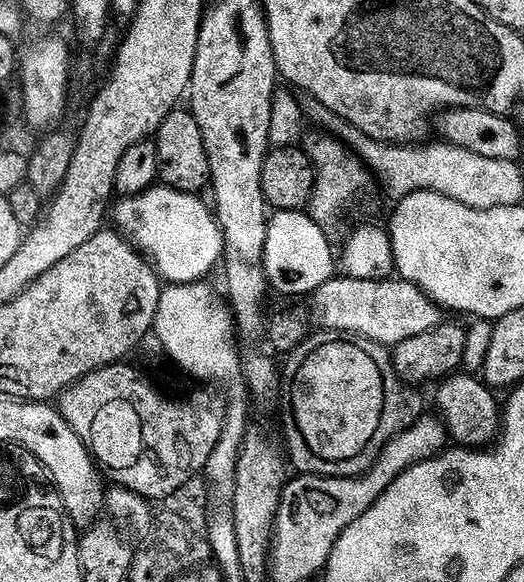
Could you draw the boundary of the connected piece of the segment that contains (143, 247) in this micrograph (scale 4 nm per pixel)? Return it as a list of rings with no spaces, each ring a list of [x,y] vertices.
[[[165,185],[121,200],[117,230],[125,235],[167,284],[197,283],[207,278],[214,266],[223,262],[226,237],[211,204],[197,194],[189,195]]]

